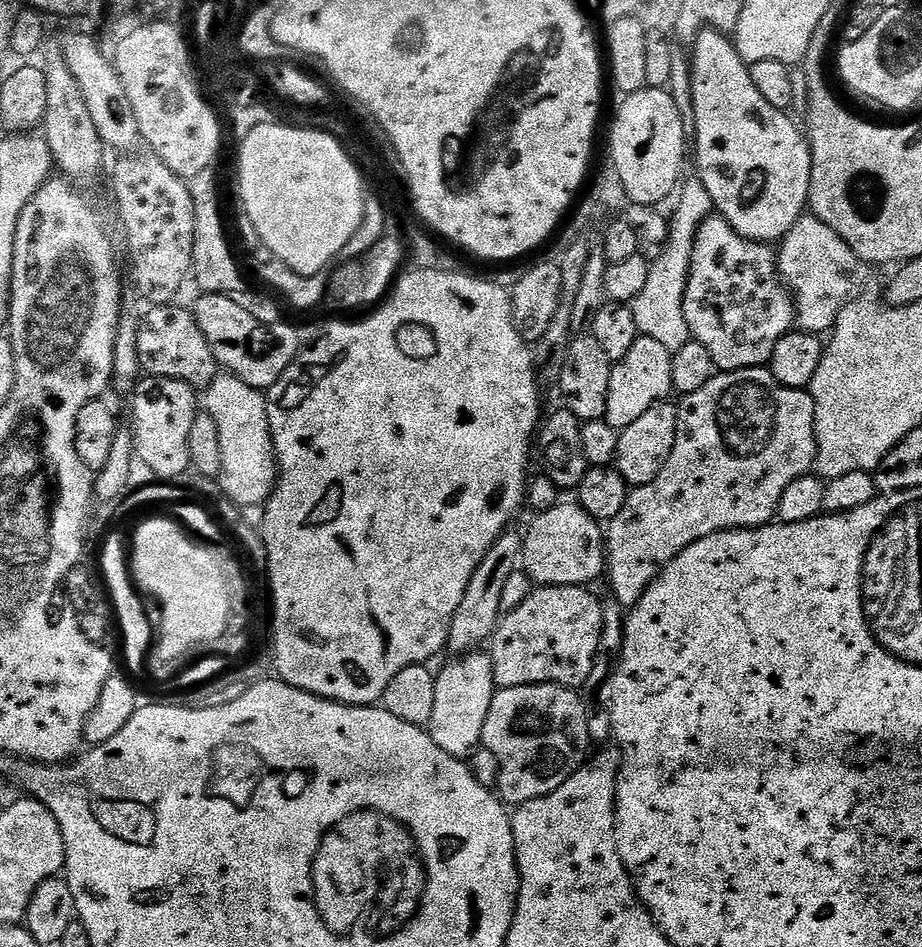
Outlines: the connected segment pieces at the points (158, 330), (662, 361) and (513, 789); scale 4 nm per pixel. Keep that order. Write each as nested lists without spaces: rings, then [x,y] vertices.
[[[172,304],[149,307],[144,320],[139,321],[138,358],[140,367],[147,375],[174,378],[189,384],[191,388],[203,390],[209,388],[218,375],[218,365],[210,342],[198,330],[198,322],[191,311],[176,308]]]
[[[639,335],[630,346],[626,358],[615,361],[610,378],[610,394],[606,402],[604,419],[610,426],[622,429],[635,422],[650,406],[659,404],[673,395],[672,387],[672,353],[662,346],[662,342],[654,342],[654,338]]]
[[[531,684],[499,689],[490,702],[490,714],[486,714],[482,744],[498,762],[495,787],[505,805],[519,806],[534,798],[554,794],[554,790],[569,780],[590,756],[586,706],[581,693],[575,688],[563,688],[560,684]]]

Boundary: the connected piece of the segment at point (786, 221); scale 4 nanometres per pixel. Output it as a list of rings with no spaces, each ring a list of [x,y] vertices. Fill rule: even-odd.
[[[705,28],[703,32],[698,33],[691,41],[690,45],[690,61],[692,73],[692,88],[694,112],[697,115],[697,132],[694,139],[694,148],[696,145],[696,164],[700,167],[698,178],[706,186],[706,190],[710,190],[710,198],[712,199],[712,207],[719,215],[726,218],[726,222],[730,222],[730,226],[734,226],[734,230],[738,230],[738,234],[742,234],[751,240],[761,242],[780,242],[784,236],[790,231],[791,227],[798,222],[800,216],[805,215],[808,208],[808,195],[810,194],[810,170],[812,169],[812,149],[808,143],[805,133],[798,130],[798,126],[791,120],[787,111],[770,106],[770,102],[766,102],[766,98],[762,98],[762,94],[758,94],[758,90],[754,86],[754,78],[750,78],[748,73],[749,65],[738,54],[735,43],[725,33],[718,32],[714,28]]]

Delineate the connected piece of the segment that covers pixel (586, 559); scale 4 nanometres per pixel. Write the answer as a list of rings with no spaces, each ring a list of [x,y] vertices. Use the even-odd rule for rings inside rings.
[[[561,502],[556,507],[539,513],[536,521],[528,528],[528,533],[523,533],[524,550],[522,553],[522,568],[527,572],[533,585],[547,586],[570,586],[578,584],[581,586],[591,585],[591,580],[596,580],[605,575],[606,572],[606,536],[602,531],[601,521],[595,520],[579,503]]]

